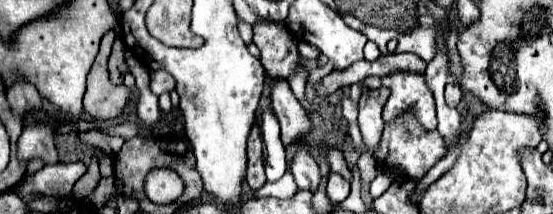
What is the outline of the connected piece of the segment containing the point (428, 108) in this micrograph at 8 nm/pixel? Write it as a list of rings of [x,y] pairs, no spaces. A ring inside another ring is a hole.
[[[395,72],[389,76],[383,76],[383,86],[391,88],[391,96],[383,108],[383,120],[391,122],[405,110],[411,110],[417,118],[417,122],[425,130],[437,128],[437,116],[435,116],[435,100],[431,90],[427,88],[421,74],[415,72]]]

